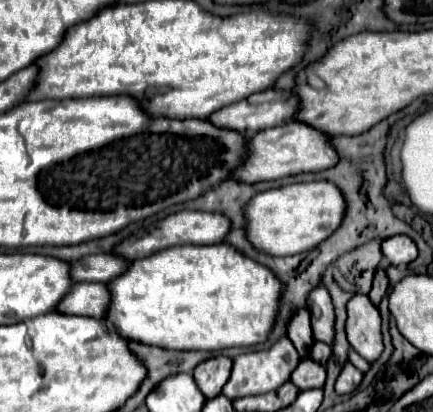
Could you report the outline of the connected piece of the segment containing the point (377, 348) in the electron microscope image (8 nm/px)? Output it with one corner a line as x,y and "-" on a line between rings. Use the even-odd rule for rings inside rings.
353,296
347,304
347,340
367,362
379,360
383,352
381,314
367,296

